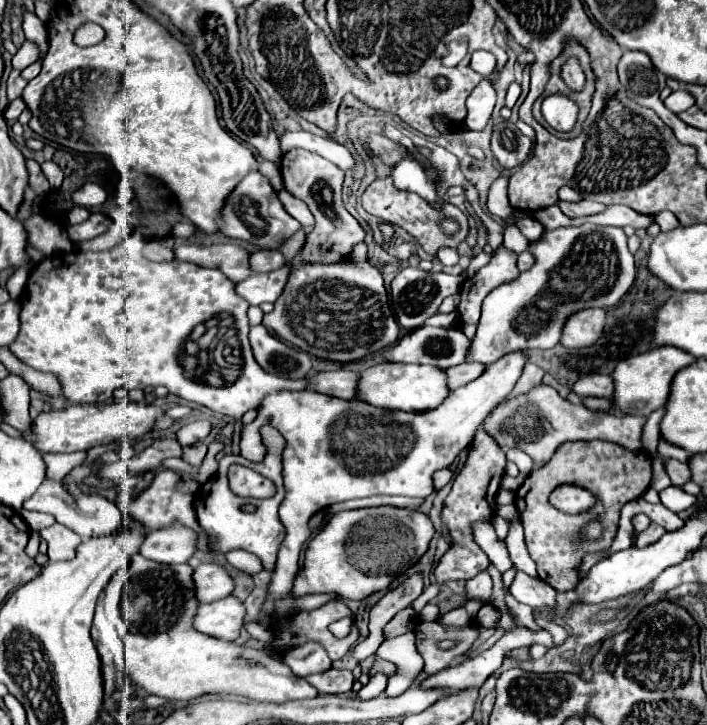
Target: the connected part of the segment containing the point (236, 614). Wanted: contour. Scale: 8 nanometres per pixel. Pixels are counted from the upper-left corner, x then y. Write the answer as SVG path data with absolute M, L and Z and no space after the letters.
M228 595L214 603L202 603L194 619L194 627L210 637L234 641L238 639L240 629L244 625L244 615L244 603L234 595Z

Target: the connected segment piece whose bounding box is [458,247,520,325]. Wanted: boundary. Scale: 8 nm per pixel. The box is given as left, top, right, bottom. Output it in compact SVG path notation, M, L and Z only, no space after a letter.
M498 247L494 251L494 257L488 265L484 265L474 277L466 279L460 287L460 305L458 305L458 315L460 323L464 325L476 325L480 319L480 307L484 297L500 287L502 283L508 283L520 275L516 267L516 255L512 251L506 251L504 247Z

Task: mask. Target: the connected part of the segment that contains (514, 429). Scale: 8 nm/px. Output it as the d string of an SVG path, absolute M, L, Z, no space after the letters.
M538 385L530 393L512 399L510 403L500 403L484 421L482 429L488 431L496 443L508 451L512 447L522 449L534 459L534 469L546 465L554 451L560 447L558 439L566 441L612 441L628 451L642 451L642 427L646 419L634 415L608 415L608 413L594 413L584 405L574 405L568 399L562 399L556 389L548 385Z

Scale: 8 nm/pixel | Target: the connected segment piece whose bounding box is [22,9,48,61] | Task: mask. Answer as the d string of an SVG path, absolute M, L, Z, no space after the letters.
M24 9L24 33L26 33L26 39L28 41L34 41L40 45L42 49L42 55L38 61L42 61L42 57L46 55L46 49L48 49L48 33L46 33L46 25L36 17L36 13L30 13Z

